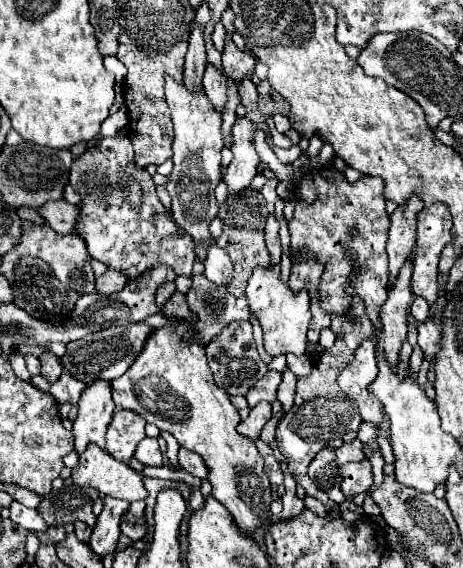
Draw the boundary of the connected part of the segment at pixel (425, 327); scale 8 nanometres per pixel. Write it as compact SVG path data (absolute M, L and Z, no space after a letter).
M427 320L417 326L419 330L419 346L423 350L425 360L433 360L435 354L439 352L439 340L443 332L443 324L437 320Z

